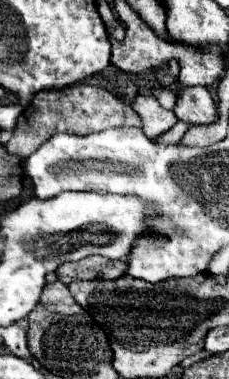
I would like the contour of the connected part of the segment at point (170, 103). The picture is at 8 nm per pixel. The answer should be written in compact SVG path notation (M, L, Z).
M152 88L152 96L162 104L162 108L166 110L174 110L176 106L176 100L178 100L178 94L174 90L168 90L168 88Z

